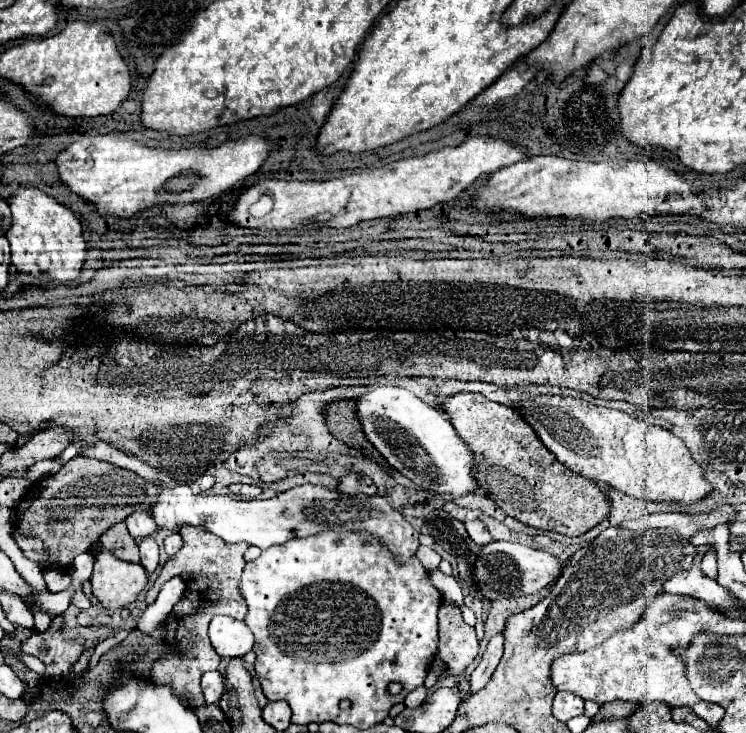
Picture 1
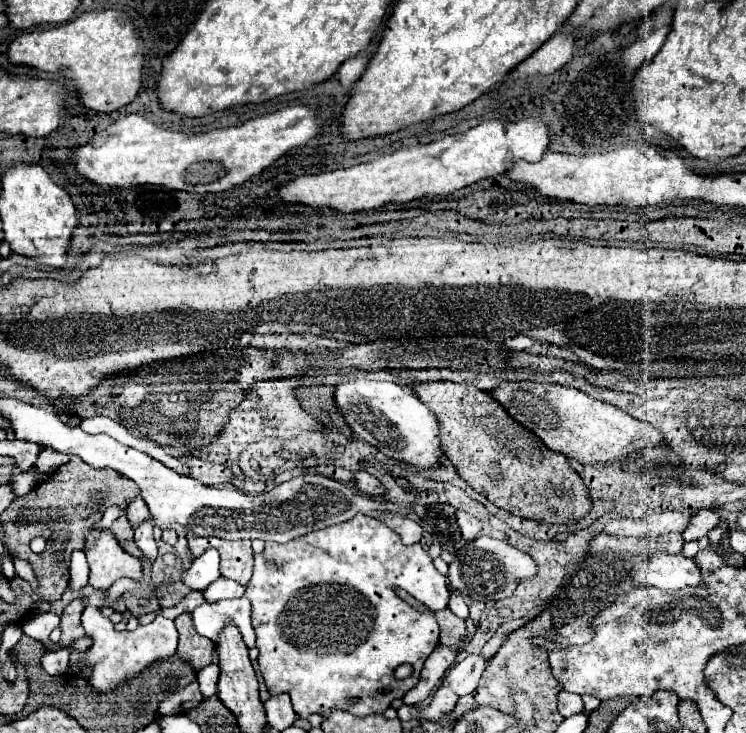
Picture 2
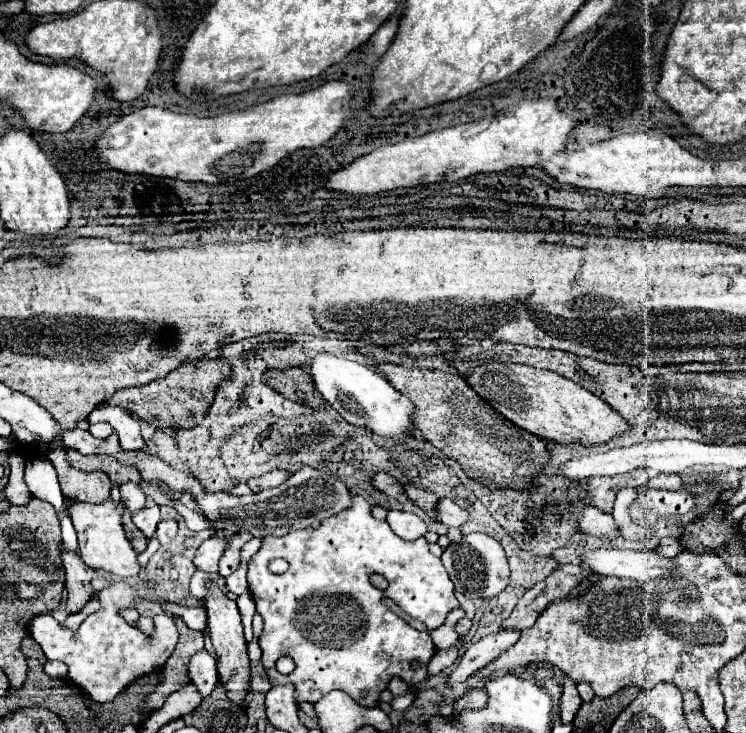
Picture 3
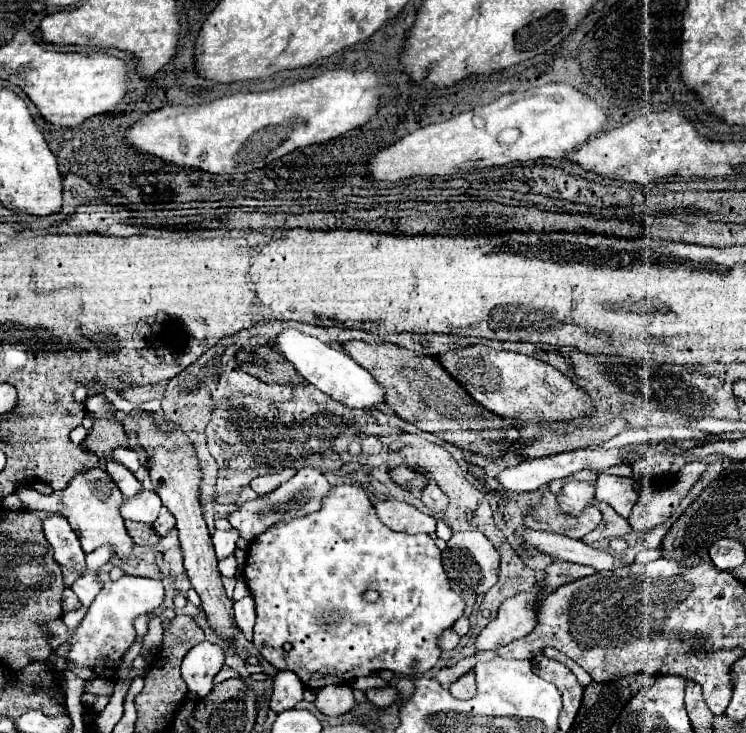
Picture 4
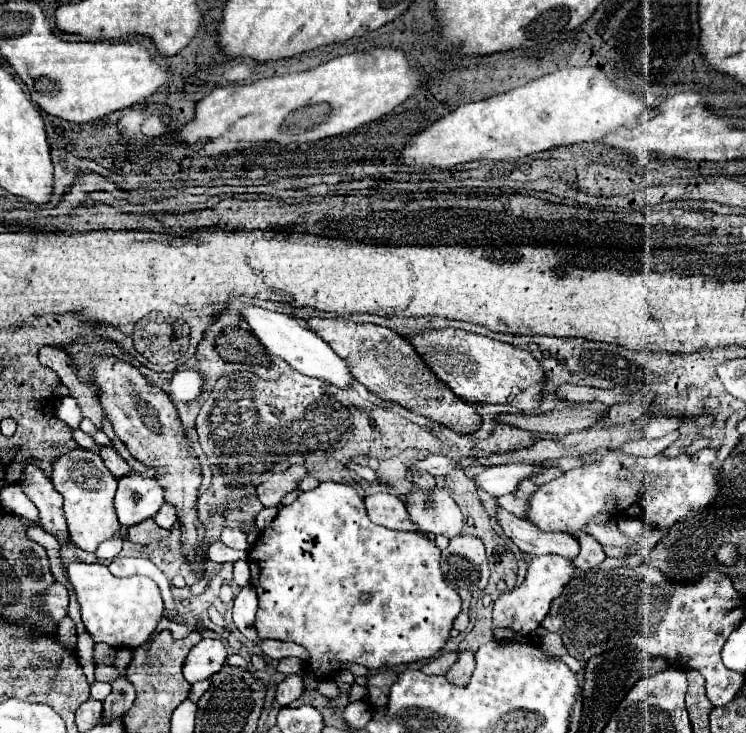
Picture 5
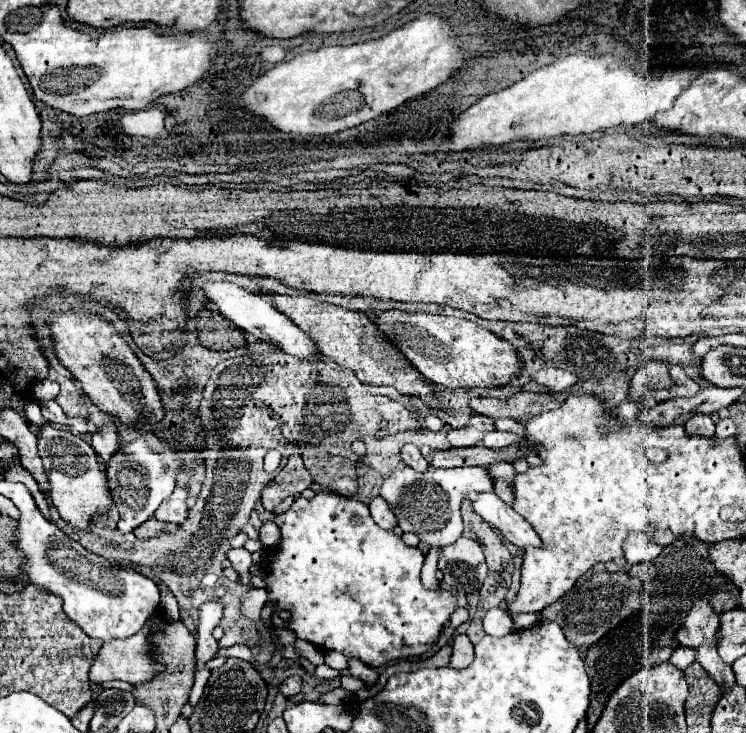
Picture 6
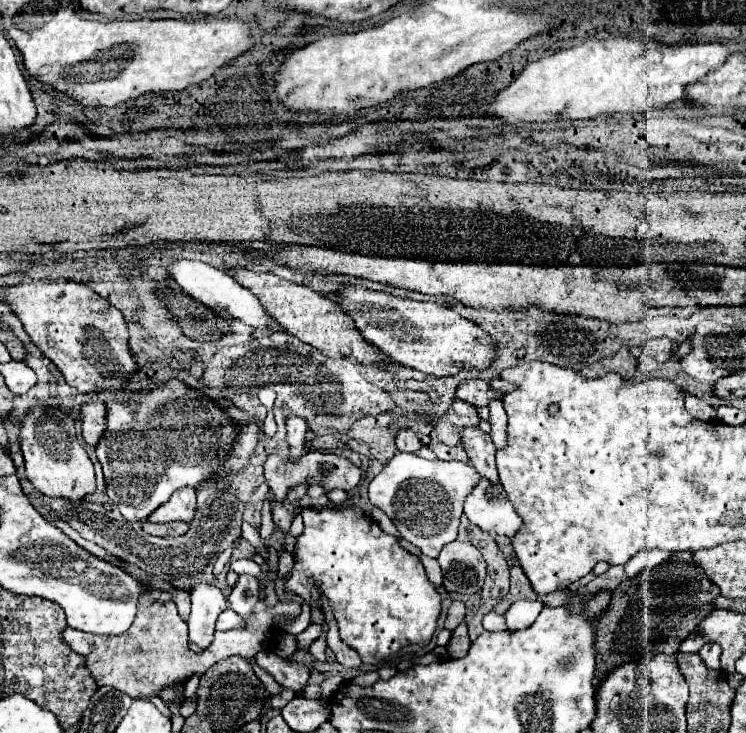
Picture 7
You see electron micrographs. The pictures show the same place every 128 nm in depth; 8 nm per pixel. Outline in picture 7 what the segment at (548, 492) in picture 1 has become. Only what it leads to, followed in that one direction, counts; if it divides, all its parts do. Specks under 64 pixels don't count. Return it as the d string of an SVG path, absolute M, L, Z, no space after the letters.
M234 268L234 270L228 270L228 272L240 286L248 288L260 300L264 310L280 324L282 330L286 330L288 334L296 336L298 340L314 346L322 354L326 354L330 358L356 356L356 360L362 362L362 364L390 362L390 358L384 358L378 352L378 348L374 348L372 344L368 344L360 336L360 332L356 330L350 316L346 316L334 300L318 294L310 286L296 284L296 282L286 282L286 280L278 278L276 274L272 274L272 272L254 272L254 270L248 270L248 268Z

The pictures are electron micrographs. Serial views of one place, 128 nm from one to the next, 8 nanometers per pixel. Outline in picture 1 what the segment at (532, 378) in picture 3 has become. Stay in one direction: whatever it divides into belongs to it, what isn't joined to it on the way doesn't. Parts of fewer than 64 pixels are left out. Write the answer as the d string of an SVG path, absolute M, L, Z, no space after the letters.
M522 394L516 410L562 464L592 482L618 488L636 498L668 504L690 504L710 492L702 468L692 460L684 442L666 428L560 394Z

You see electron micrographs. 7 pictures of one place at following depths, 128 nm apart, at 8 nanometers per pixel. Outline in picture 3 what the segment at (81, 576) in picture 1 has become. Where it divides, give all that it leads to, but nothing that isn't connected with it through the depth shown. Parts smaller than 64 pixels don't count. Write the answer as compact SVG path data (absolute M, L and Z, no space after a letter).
M60 512L59 514L60 524L62 524L62 538L64 538L64 542L68 542L68 546L74 550L74 548L78 548L78 542L76 542L76 532L74 532L71 518L64 512Z

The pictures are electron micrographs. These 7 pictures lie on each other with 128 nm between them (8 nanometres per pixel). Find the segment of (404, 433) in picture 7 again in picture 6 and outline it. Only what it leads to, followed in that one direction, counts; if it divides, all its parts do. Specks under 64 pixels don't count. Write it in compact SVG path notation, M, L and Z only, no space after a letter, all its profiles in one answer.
M404 444L400 456L402 456L404 464L412 466L414 470L420 470L420 472L428 470L428 462L426 462L426 458L422 456L422 452L418 450L418 446L414 446L414 444Z

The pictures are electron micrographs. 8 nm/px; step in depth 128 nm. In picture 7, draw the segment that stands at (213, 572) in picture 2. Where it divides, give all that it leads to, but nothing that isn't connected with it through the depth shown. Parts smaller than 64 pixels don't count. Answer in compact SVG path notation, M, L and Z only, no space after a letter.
M240 575L236 586L232 588L232 594L228 596L228 606L242 618L248 618L258 602L258 596L258 580L251 575Z

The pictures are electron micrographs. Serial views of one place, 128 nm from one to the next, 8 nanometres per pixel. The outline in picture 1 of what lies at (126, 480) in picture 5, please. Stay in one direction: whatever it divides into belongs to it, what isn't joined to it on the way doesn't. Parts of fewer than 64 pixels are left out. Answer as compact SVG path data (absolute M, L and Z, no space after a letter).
M148 536L146 540L140 540L138 542L138 548L140 548L140 564L146 568L146 572L154 572L156 566L158 566L158 544L154 540L154 536Z

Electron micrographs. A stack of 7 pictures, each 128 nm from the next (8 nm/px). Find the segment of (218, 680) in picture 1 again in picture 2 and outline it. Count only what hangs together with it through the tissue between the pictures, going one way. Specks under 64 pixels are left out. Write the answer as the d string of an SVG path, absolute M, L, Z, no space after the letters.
M214 662L208 664L208 666L204 666L204 668L196 674L198 684L200 684L200 692L204 694L204 698L210 698L210 696L216 694L218 674L220 674L220 670L218 670L218 664L214 664Z

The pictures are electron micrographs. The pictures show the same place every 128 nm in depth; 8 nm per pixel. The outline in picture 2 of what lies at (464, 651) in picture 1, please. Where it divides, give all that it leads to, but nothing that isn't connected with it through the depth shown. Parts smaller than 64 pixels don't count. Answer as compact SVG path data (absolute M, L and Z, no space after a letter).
M448 608L436 614L438 624L440 624L440 644L446 646L456 646L464 636L466 636L466 626L464 620L454 616Z

